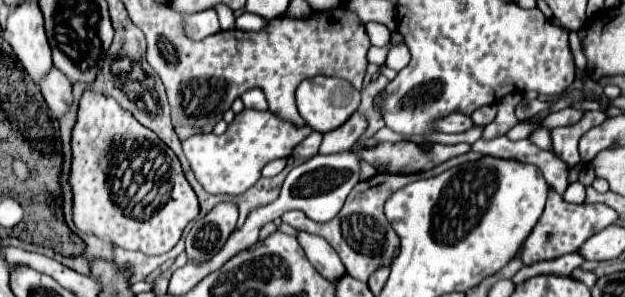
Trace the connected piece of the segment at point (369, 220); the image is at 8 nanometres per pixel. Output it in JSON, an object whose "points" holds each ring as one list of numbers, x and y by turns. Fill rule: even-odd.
{"points":[[475,153,453,157,453,159,445,161,445,163,441,163,439,167,433,167,433,169,423,171,423,173,413,173,413,175,389,175,389,173,383,173,383,175,375,175,375,177,359,183,349,193,347,203,343,205,341,213,329,223,311,221,303,211,287,211,287,213,281,215,281,219,285,223,289,223,291,227,299,229,299,231,307,231,307,233,315,233,315,235,325,237,331,243,331,247,335,247,335,251,339,253,341,261,347,265,347,271,353,277,371,277,379,267,389,265,395,259,397,249,399,249,399,237,395,235,391,223,387,223,385,213,383,213,383,205,389,199,389,195,395,193,397,189,405,187,405,185,413,183,413,181,435,177,435,175,443,173,445,169,451,169,451,167,455,167,459,163,465,163,465,161,471,161,471,159,475,159]]}

